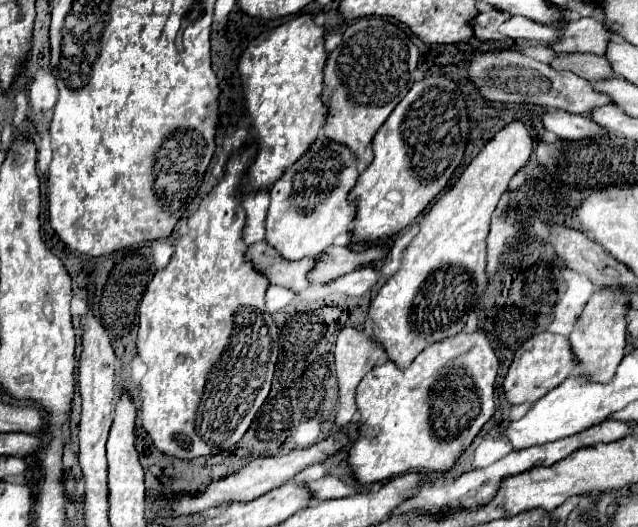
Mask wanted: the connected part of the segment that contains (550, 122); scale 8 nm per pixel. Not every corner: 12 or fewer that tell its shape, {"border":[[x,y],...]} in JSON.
{"border":[[564,110],[542,114],[542,126],[566,140],[592,138],[602,128]]}

